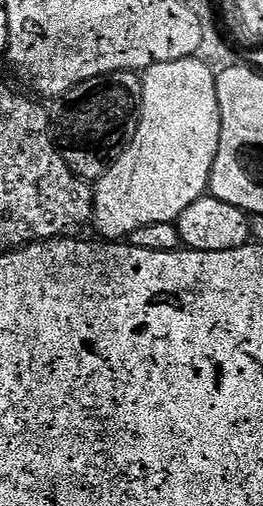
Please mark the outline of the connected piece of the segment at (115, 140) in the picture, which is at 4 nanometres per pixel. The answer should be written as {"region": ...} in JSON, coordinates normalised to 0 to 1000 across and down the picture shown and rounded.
{"region":[[[426,142],[403,150],[365,150],[293,166],[266,182],[213,192],[198,200],[202,213],[183,215],[186,259],[217,300],[255,320],[255,328],[327,360],[380,356],[388,344],[414,334],[490,287],[494,273],[513,265],[521,243],[536,237],[536,204],[544,202],[540,152],[517,142]]]}

